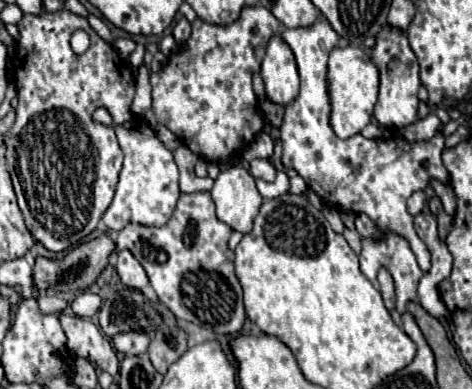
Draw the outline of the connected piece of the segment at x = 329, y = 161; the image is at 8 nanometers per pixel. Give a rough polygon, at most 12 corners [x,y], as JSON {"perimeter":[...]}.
{"perimeter":[[323,16],[285,30],[301,76],[279,128],[283,166],[323,202],[431,254],[405,202],[449,180],[427,142],[337,138]]}

